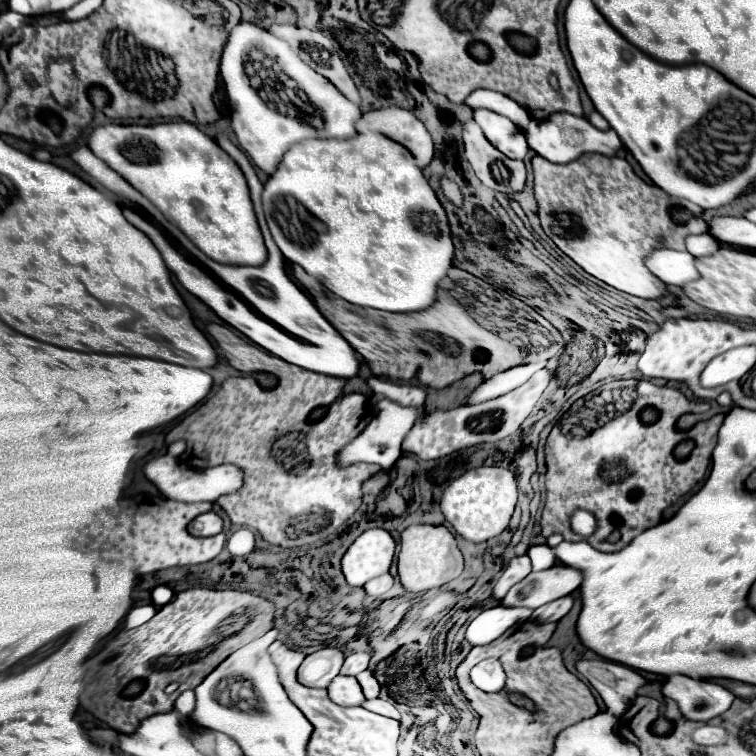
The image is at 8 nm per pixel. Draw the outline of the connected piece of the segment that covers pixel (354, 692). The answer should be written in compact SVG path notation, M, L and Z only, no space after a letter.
M337 676L329 684L327 692L329 692L329 698L339 706L359 706L365 700L359 682L353 676Z

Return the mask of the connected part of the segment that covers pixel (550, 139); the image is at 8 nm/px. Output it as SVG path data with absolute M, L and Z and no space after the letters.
M555 112L541 122L533 118L529 122L527 130L525 130L525 136L527 136L531 150L535 150L539 156L543 156L543 158L547 158L549 162L555 162L555 164L567 164L567 162L579 158L585 152L599 152L599 154L613 156L623 146L619 136L613 130L599 132L595 126L589 124L589 120L567 114L567 112Z

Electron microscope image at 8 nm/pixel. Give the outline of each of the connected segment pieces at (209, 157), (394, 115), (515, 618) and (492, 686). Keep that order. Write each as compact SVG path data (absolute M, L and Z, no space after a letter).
M185 120L153 126L105 124L91 132L87 146L153 202L211 260L229 266L261 266L267 260L267 248L243 172L195 124Z
M379 108L365 112L357 124L357 132L379 132L401 146L405 146L417 160L419 168L425 168L433 158L433 142L423 124L415 118L413 112L403 108Z
M493 606L483 610L467 628L467 640L477 644L489 644L499 638L507 628L521 624L527 620L527 610L521 608L507 608L507 606Z
M485 660L477 664L471 672L470 677L475 681L475 686L483 692L499 692L505 686L505 672L497 660Z

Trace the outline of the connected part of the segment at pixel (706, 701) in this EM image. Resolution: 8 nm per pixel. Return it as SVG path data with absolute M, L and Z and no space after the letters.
M669 676L663 684L663 694L677 702L687 720L697 722L709 722L723 714L735 700L735 696L723 686L689 676Z

